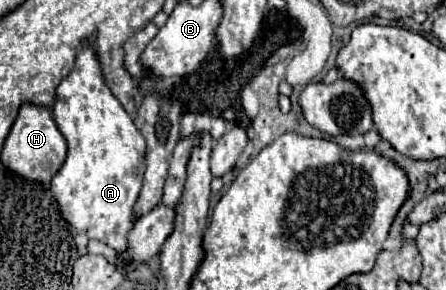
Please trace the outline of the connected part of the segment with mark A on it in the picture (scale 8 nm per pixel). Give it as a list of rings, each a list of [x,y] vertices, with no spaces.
[[[92,47],[82,49],[76,55],[76,63],[68,77],[56,87],[56,101],[52,107],[52,117],[60,129],[60,133],[68,141],[68,157],[60,171],[52,179],[50,191],[54,193],[62,217],[76,229],[86,233],[90,239],[98,239],[118,253],[126,251],[126,237],[134,225],[134,205],[138,201],[138,193],[142,187],[144,175],[144,157],[146,157],[146,141],[142,133],[136,129],[132,117],[124,111],[120,101],[110,93],[110,87],[104,81],[102,65]]]

